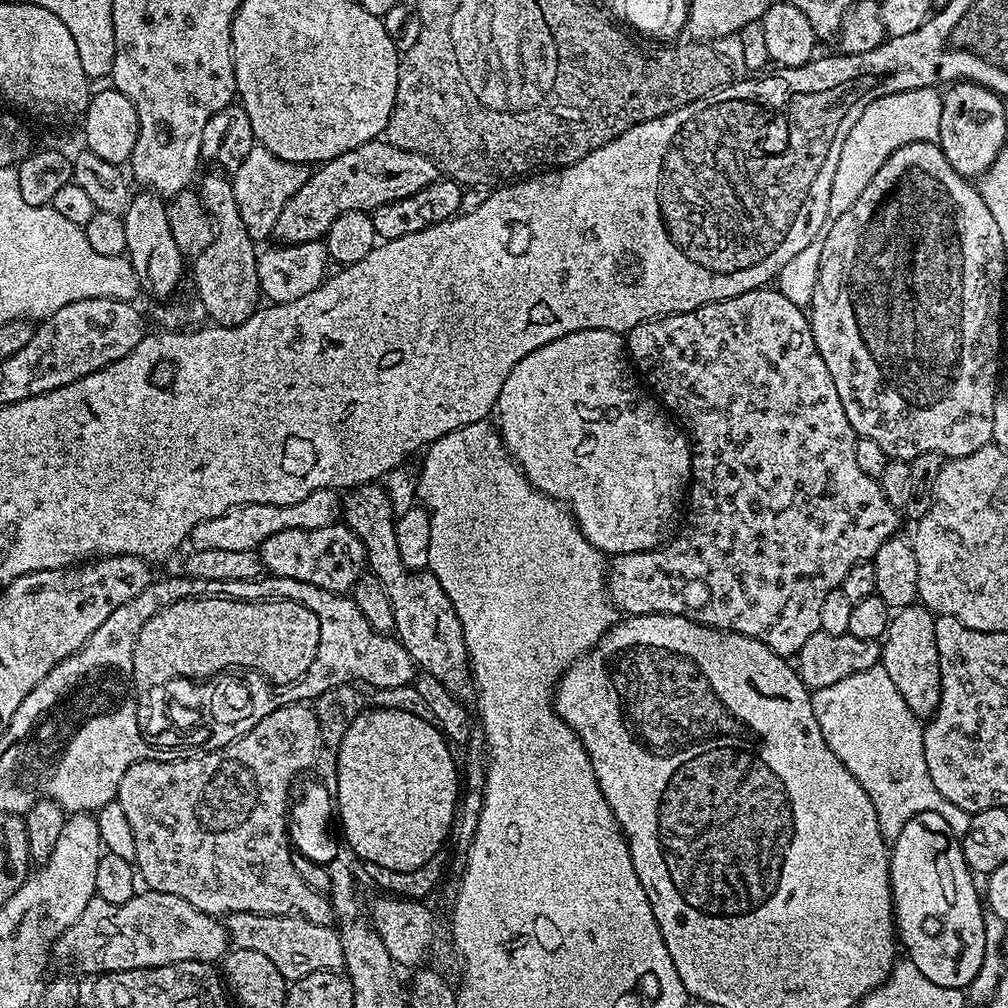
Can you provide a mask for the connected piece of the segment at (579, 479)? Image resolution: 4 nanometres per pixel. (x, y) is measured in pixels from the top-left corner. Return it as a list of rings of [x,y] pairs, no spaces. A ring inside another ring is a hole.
[[[578,330],[574,334],[554,338],[554,342],[546,342],[546,346],[538,346],[534,354],[526,354],[526,358],[522,358],[522,362],[518,362],[514,370],[510,370],[510,378],[506,378],[506,386],[502,386],[502,394],[495,407],[498,416],[500,412],[498,431],[504,437],[505,445],[510,449],[515,463],[524,469],[524,476],[532,483],[532,487],[567,506],[576,517],[584,537],[599,552],[612,556],[620,556],[624,552],[649,552],[655,548],[663,548],[677,535],[678,525],[681,523],[680,507],[683,504],[685,507],[694,471],[692,446],[688,443],[683,427],[661,407],[657,397],[647,387],[636,388],[636,380],[638,381],[638,376],[628,354],[625,337],[621,333],[610,330]]]

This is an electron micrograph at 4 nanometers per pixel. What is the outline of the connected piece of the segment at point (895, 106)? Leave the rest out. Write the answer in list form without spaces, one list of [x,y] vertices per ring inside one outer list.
[[[939,87],[886,94],[870,102],[862,118],[854,122],[854,130],[846,134],[846,146],[842,146],[842,158],[838,158],[838,174],[834,174],[834,186],[830,190],[831,215],[837,217],[846,214],[870,186],[881,166],[899,148],[923,140],[939,141],[943,105],[944,97]]]

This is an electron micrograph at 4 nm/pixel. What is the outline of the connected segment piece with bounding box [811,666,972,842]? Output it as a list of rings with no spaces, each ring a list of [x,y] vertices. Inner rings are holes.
[[[883,666],[871,668],[868,672],[850,674],[842,682],[834,686],[815,689],[811,693],[814,718],[818,718],[818,726],[822,730],[822,738],[826,738],[826,746],[834,750],[834,754],[842,762],[854,778],[866,790],[866,794],[876,807],[878,824],[884,839],[895,842],[898,834],[912,818],[923,812],[937,812],[946,818],[946,822],[955,830],[956,835],[963,838],[966,830],[970,830],[972,816],[954,802],[946,802],[930,776],[924,753],[924,730],[921,721],[913,716],[912,711],[902,702],[902,694],[898,694],[898,686],[894,686],[890,674],[886,674]]]

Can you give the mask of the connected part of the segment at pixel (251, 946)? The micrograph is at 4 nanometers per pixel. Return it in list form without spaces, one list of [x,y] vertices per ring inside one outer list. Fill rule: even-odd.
[[[234,912],[227,917],[226,927],[236,948],[254,950],[270,958],[286,981],[301,980],[306,974],[334,972],[344,968],[344,951],[340,933],[335,927],[315,924],[302,914],[271,916],[253,912]]]

